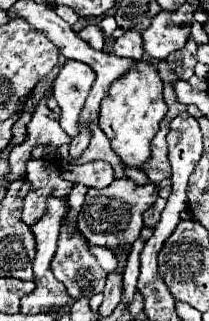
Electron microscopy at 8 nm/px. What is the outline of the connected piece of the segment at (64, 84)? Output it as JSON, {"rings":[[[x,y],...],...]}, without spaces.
{"rings":[[[67,60],[53,80],[53,98],[61,106],[61,128],[69,138],[79,134],[79,116],[85,104],[85,98],[95,82],[95,72],[87,64]]]}

